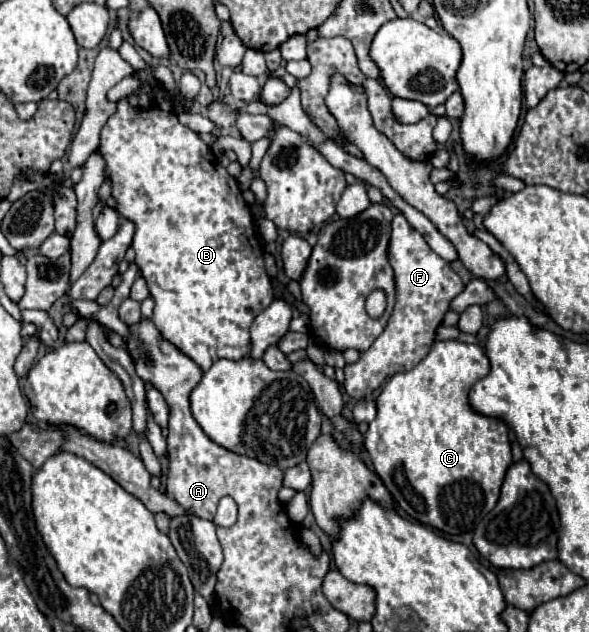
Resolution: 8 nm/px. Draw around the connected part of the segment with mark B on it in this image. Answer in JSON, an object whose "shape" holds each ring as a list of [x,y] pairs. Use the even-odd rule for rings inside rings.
{"shape":[[[137,72],[137,78],[143,80],[143,92],[139,96],[127,96],[123,100],[119,100],[117,112],[107,120],[107,124],[101,130],[101,144],[99,144],[99,152],[103,154],[105,162],[107,162],[107,176],[113,182],[113,196],[117,198],[117,212],[129,220],[135,222],[135,236],[133,236],[133,250],[137,254],[135,264],[141,270],[141,276],[147,280],[151,298],[155,300],[155,308],[153,308],[153,324],[157,326],[157,330],[163,334],[165,340],[169,340],[173,346],[177,346],[185,356],[189,356],[203,372],[207,372],[211,368],[211,364],[219,358],[229,358],[229,360],[241,360],[245,356],[249,356],[251,352],[251,336],[249,336],[249,326],[251,320],[255,318],[255,312],[259,306],[263,304],[271,304],[273,300],[273,288],[271,288],[271,280],[265,272],[265,264],[263,264],[263,244],[255,232],[255,222],[249,210],[249,204],[245,202],[239,184],[233,176],[229,176],[229,172],[219,164],[219,160],[213,156],[211,148],[197,136],[197,132],[193,132],[191,128],[179,124],[177,114],[173,110],[173,106],[165,100],[163,96],[163,86],[151,76],[151,72]]]}

